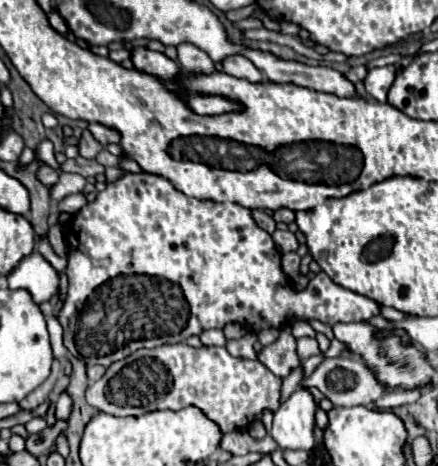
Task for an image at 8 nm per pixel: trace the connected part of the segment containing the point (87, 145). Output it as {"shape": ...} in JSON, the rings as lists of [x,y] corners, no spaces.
{"shape":[[[84,128],[82,136],[80,136],[78,150],[80,150],[80,156],[84,156],[84,158],[94,158],[94,156],[102,150],[102,144],[98,144],[98,140],[94,140],[92,132],[90,132],[88,128]]]}

